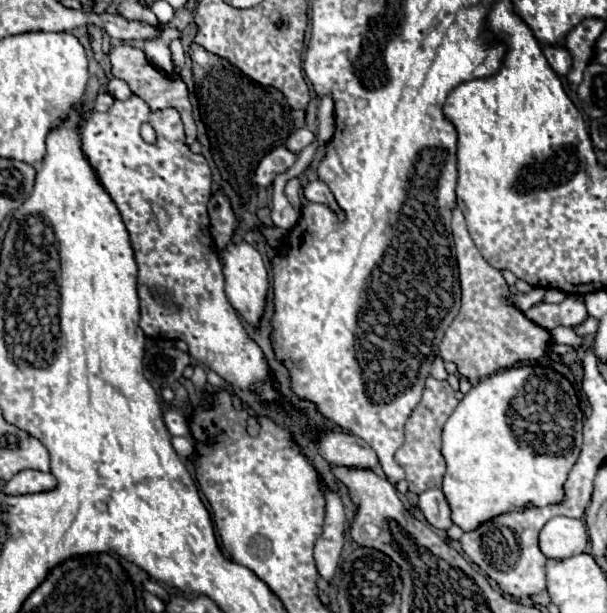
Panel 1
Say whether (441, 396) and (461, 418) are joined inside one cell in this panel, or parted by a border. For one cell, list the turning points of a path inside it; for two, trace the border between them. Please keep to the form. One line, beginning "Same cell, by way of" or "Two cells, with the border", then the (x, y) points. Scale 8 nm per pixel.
Two cells, with the border (441, 488), (442, 479), (446, 472), (446, 462), (441, 452), (443, 426), (460, 401)

